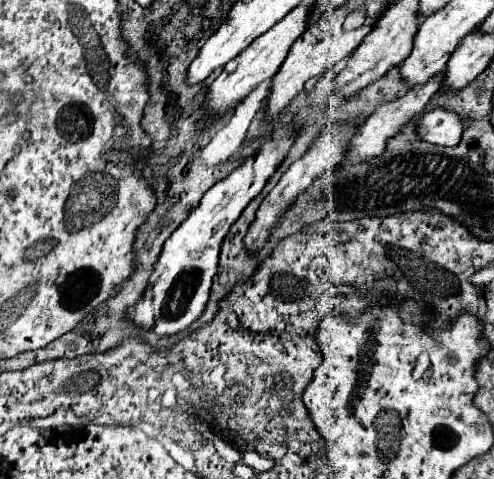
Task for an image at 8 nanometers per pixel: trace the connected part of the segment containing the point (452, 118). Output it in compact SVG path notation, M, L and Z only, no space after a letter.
M447 110L425 112L417 126L417 132L423 140L441 146L455 146L461 138L461 130L463 130L461 118Z

